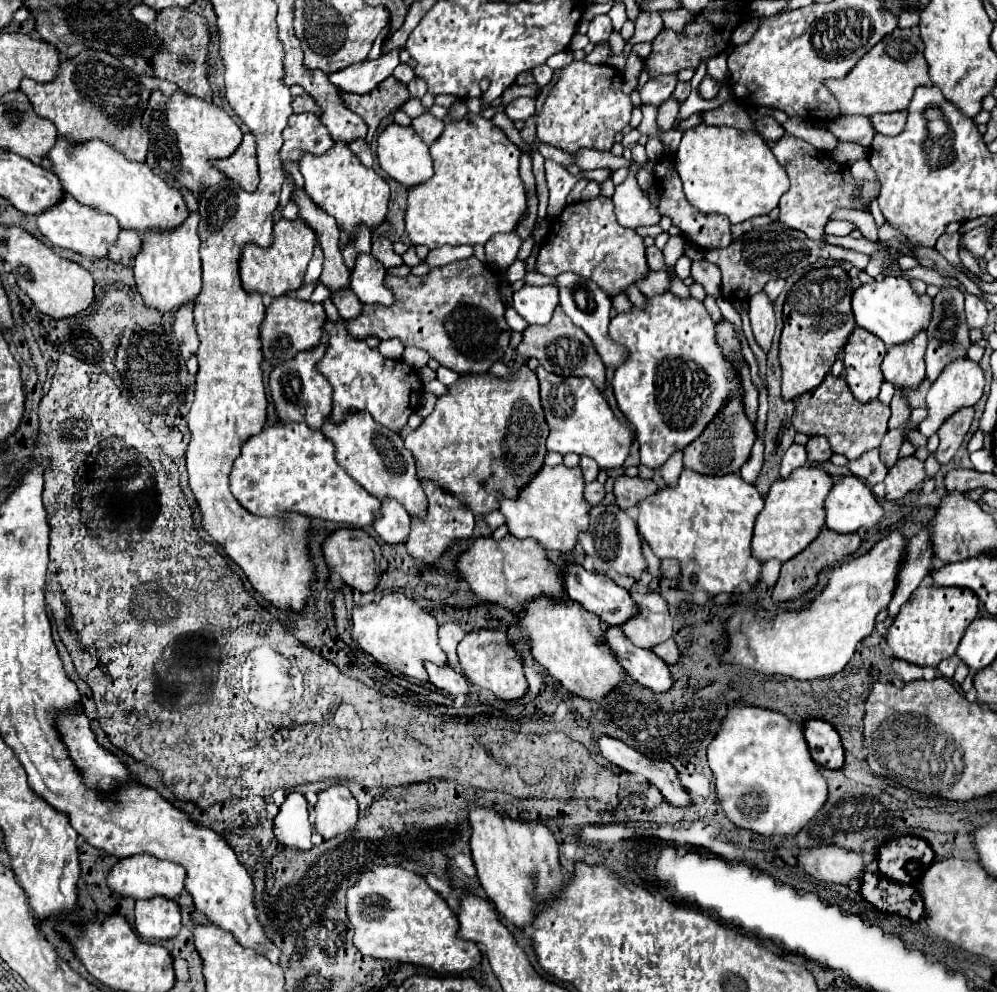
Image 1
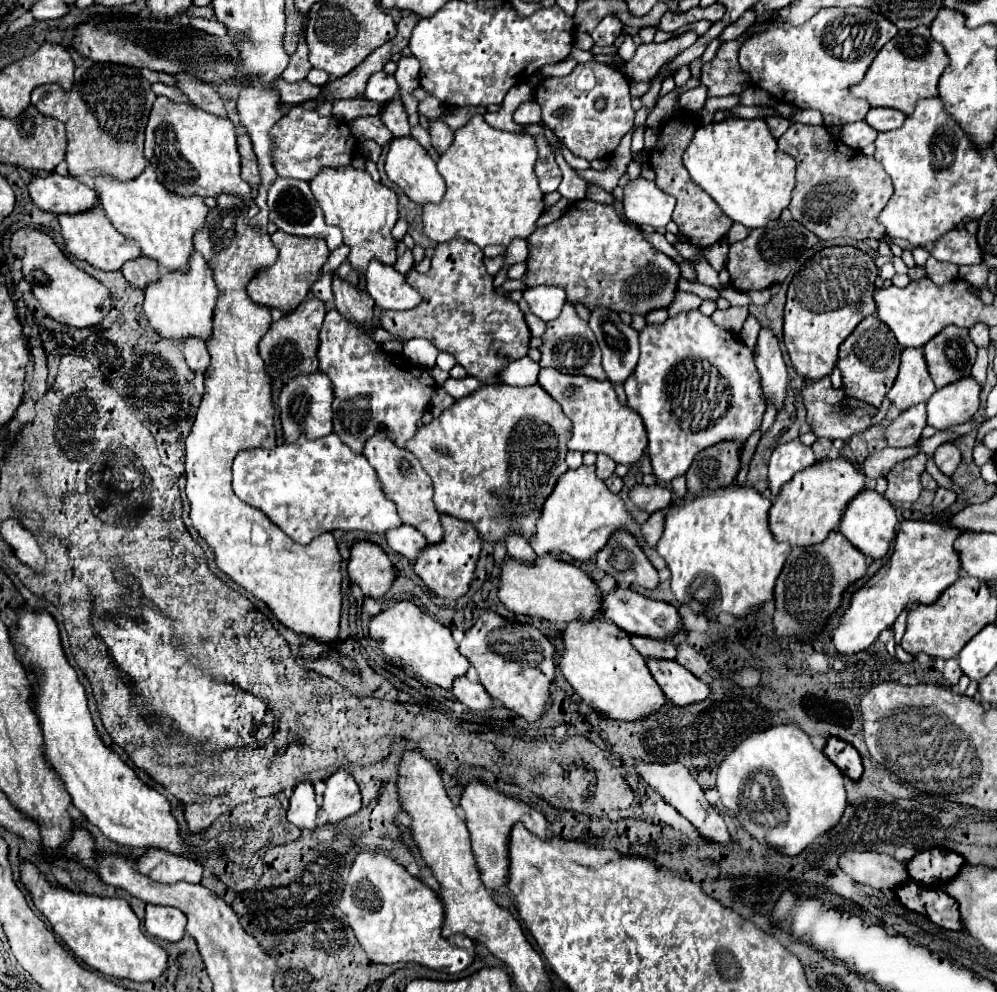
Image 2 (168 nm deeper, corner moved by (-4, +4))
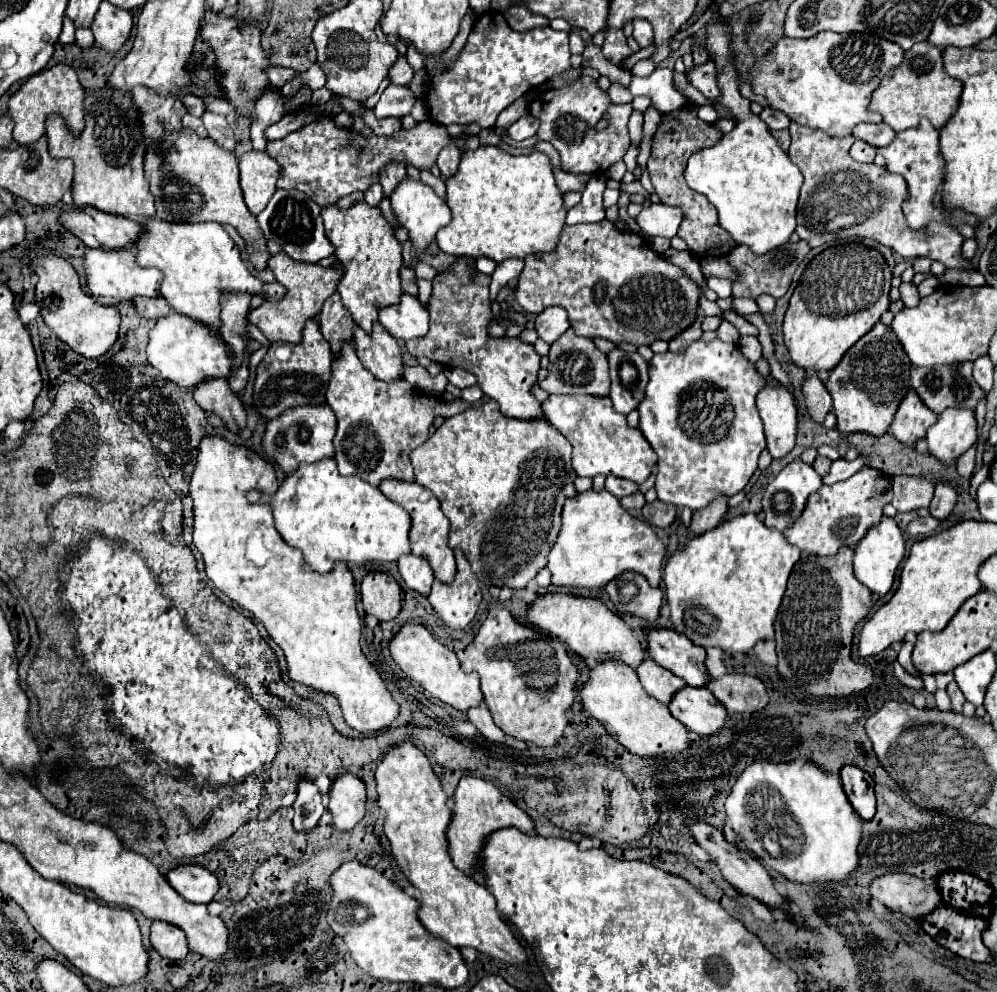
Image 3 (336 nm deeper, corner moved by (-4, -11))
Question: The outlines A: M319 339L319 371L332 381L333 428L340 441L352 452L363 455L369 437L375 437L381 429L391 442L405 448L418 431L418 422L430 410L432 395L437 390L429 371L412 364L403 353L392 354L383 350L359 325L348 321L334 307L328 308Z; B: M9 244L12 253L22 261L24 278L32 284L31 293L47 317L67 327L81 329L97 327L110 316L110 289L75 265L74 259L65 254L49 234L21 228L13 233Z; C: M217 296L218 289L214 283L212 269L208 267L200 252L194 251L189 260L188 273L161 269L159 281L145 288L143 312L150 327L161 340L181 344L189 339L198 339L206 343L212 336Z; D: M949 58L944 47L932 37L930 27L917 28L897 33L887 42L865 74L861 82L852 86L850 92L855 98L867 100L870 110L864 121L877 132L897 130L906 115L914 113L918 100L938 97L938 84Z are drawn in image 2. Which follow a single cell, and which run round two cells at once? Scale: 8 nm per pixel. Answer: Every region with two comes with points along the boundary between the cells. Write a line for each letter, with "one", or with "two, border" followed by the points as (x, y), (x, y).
A: one
B: one
C: one
D: two, border (871, 107), (889, 107), (897, 109), (905, 115)

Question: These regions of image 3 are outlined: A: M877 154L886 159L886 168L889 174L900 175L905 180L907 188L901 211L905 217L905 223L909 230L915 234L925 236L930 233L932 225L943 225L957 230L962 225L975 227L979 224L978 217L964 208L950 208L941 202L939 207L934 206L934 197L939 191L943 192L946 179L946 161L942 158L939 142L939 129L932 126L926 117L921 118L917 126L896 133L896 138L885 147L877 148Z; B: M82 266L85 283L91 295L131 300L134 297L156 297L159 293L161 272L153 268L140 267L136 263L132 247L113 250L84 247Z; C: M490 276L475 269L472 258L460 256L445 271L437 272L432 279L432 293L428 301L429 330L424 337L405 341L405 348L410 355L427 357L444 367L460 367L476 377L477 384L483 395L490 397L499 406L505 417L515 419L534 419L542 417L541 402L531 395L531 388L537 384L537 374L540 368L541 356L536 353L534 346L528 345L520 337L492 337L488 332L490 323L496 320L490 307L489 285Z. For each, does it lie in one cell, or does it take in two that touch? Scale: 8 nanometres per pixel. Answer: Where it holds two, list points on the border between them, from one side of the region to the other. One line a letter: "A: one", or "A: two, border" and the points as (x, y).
A: one
B: one
C: one

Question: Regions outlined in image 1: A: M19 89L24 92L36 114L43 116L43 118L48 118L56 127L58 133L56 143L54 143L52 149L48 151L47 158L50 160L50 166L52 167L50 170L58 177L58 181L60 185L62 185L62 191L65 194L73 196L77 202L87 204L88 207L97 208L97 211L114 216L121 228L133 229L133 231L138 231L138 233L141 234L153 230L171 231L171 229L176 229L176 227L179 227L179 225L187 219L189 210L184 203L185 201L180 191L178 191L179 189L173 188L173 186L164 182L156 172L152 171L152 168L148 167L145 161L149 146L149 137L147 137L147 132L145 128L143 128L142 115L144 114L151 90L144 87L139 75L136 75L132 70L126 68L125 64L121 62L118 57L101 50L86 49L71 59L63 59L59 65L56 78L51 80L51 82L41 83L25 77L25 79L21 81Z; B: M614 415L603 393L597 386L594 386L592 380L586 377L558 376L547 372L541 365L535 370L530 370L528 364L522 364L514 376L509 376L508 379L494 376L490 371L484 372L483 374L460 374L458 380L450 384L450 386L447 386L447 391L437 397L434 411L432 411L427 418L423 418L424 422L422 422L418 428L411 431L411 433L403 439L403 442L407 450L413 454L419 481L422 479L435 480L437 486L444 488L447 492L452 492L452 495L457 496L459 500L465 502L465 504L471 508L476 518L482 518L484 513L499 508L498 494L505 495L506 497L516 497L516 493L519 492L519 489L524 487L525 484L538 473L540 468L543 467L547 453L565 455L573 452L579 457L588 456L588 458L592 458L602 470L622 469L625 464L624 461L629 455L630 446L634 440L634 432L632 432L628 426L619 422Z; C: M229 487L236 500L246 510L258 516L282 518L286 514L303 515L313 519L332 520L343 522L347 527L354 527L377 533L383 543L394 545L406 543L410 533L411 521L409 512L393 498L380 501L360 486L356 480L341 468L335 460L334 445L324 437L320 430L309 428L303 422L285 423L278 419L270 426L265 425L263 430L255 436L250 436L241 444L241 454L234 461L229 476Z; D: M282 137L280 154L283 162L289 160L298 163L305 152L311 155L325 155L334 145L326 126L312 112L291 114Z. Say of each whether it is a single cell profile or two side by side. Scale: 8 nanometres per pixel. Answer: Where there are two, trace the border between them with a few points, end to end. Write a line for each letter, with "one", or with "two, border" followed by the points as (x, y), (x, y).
A: two, border (58, 135), (66, 136), (73, 141), (99, 138), (110, 143), (130, 159), (144, 161)
B: two, border (535, 370), (534, 373), (538, 380), (540, 405), (548, 428), (545, 440), (547, 452)
C: two, border (381, 501), (370, 524), (371, 527)
D: one

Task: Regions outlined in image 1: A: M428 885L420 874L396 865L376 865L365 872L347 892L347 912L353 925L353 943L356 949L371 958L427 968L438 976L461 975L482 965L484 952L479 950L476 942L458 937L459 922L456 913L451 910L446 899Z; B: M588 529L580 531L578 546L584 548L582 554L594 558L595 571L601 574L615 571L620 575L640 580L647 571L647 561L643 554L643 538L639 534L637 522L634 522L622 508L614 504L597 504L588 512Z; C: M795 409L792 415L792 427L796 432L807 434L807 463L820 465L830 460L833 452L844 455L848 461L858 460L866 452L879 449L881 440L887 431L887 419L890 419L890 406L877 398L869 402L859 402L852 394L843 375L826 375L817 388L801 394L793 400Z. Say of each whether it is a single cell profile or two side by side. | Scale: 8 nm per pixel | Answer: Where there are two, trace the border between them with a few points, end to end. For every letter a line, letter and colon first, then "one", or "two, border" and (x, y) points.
A: one
B: one
C: two, border (809, 437), (811, 435), (823, 435), (832, 452)

